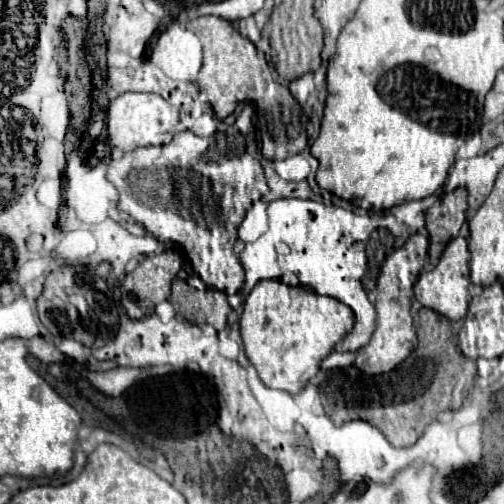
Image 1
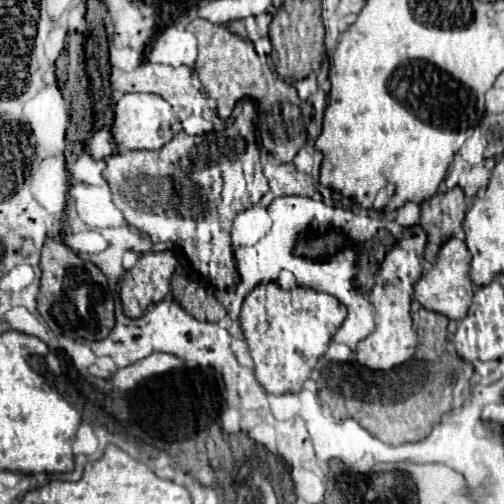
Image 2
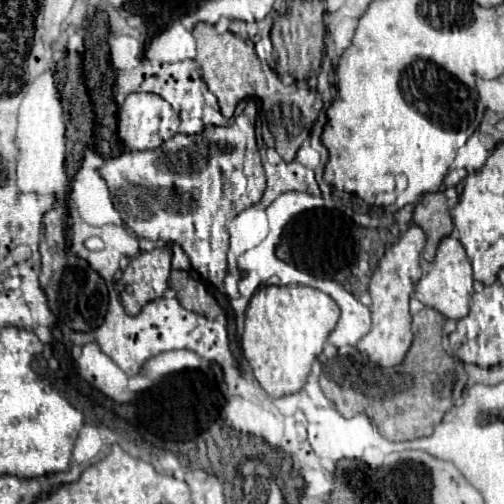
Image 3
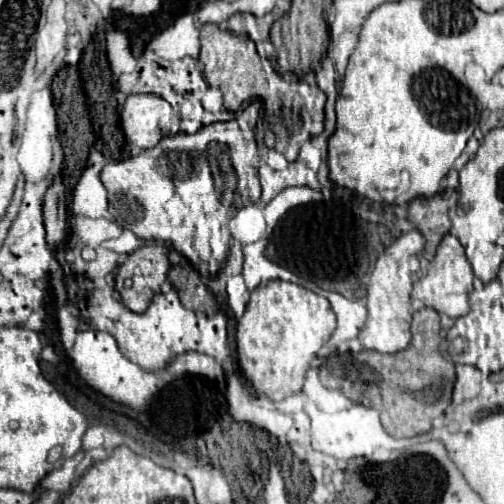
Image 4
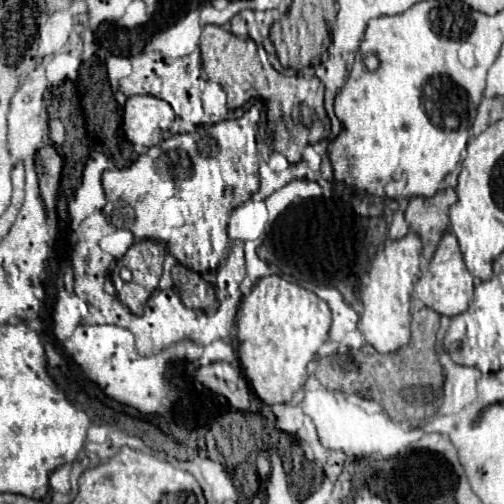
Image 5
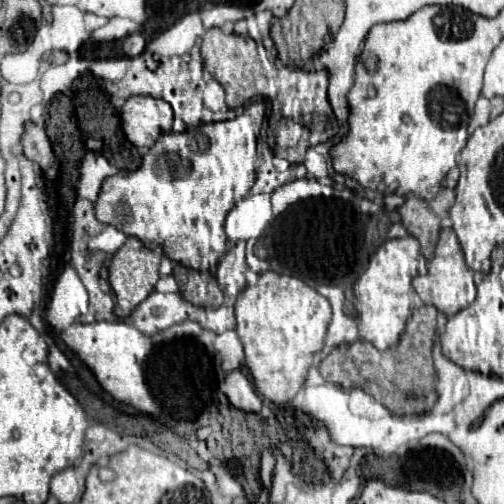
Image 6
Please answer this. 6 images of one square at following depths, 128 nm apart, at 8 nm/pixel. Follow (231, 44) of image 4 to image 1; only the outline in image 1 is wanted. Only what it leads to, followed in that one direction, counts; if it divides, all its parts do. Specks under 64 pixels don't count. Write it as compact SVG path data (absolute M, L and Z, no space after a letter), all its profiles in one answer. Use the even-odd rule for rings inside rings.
M200 16L190 22L190 28L194 30L194 34L200 38L200 42L204 46L204 60L202 60L202 68L198 74L198 86L208 96L208 102L212 104L216 118L224 120L228 114L234 112L238 102L256 102L260 108L264 108L264 110L268 108L274 118L276 118L276 114L282 116L284 126L276 126L276 142L284 142L286 140L284 134L288 134L286 126L290 124L290 122L286 122L288 108L292 106L294 100L290 98L290 94L286 96L286 88L282 84L274 82L274 78L270 74L266 76L266 72L264 72L264 78L262 78L262 70L260 70L260 62L258 62L254 44L248 38L242 38L228 20L222 20L216 16Z

